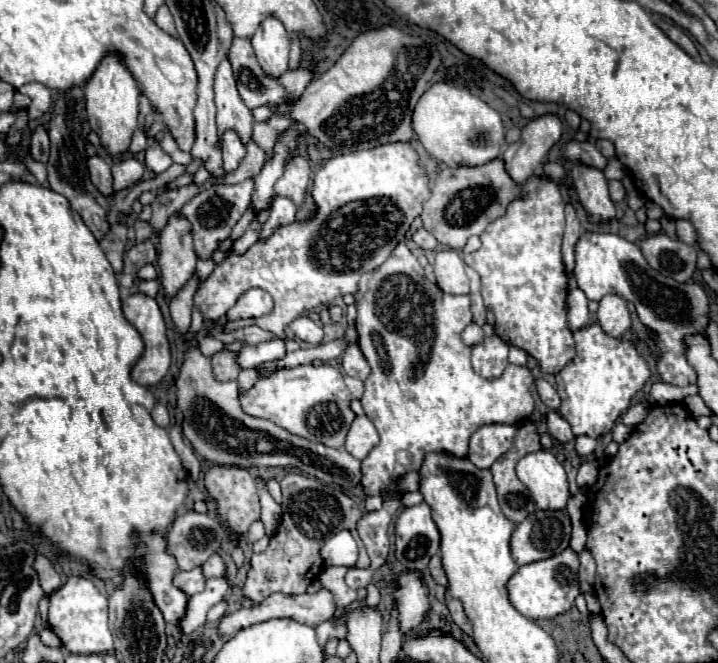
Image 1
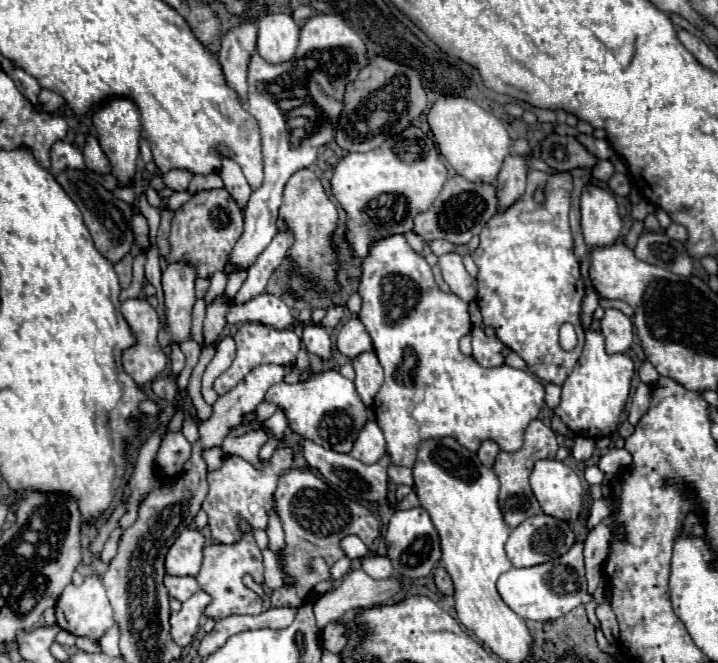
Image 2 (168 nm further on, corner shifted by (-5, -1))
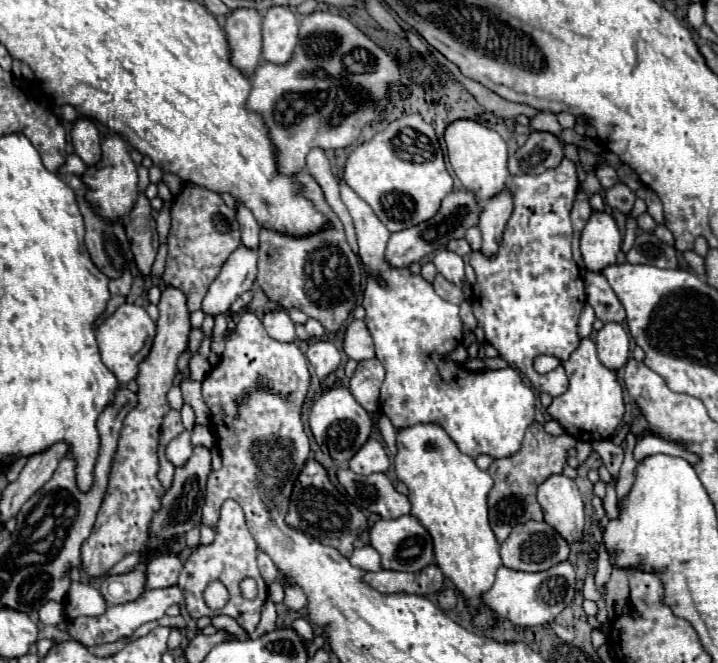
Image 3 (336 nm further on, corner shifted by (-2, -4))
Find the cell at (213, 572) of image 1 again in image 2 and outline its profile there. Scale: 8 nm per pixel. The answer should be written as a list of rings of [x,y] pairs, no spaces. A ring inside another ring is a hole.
[[[243,524],[243,530],[245,530],[245,534],[241,536],[239,544],[233,544],[233,546],[227,546],[227,544],[207,546],[203,566],[201,566],[199,574],[195,576],[201,590],[211,594],[211,598],[213,598],[213,602],[205,608],[205,614],[215,618],[215,620],[231,616],[231,614],[259,614],[259,612],[263,612],[261,598],[253,590],[249,590],[241,580],[245,574],[251,574],[255,578],[255,582],[259,582],[259,584],[263,582],[261,550],[257,548],[255,540],[253,540],[251,528],[247,524]]]

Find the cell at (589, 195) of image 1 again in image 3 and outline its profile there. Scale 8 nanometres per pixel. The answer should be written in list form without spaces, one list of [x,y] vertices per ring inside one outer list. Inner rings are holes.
[[[592,213],[582,231],[582,259],[588,271],[600,273],[616,263],[622,235],[608,213]]]

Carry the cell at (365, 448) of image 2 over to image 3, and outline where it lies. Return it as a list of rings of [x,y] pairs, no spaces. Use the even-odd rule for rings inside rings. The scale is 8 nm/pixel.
[[[370,437],[368,443],[348,461],[348,467],[358,475],[372,475],[372,473],[386,473],[390,467],[390,459],[386,455],[384,445]]]

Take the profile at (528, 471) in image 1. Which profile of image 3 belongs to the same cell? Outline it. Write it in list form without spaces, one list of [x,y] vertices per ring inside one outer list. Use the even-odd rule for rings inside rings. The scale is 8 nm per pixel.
[[[552,475],[552,479],[546,479],[540,485],[538,491],[538,503],[544,511],[544,521],[554,527],[568,543],[580,541],[582,539],[582,531],[584,531],[584,501],[582,495],[576,487],[574,479],[568,479],[564,475]]]

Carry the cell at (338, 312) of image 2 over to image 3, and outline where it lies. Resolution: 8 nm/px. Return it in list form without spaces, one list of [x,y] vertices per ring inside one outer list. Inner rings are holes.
[[[308,319],[308,321],[304,323],[304,327],[306,327],[306,333],[310,335],[312,341],[320,341],[320,339],[324,339],[324,335],[326,335],[324,327],[322,327],[316,319]]]

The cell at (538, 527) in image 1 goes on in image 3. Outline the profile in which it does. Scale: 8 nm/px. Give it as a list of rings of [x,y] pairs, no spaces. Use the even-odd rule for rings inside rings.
[[[528,521],[520,527],[514,527],[510,537],[500,545],[500,557],[502,557],[502,565],[508,569],[516,569],[516,571],[546,571],[562,561],[568,559],[568,543],[558,535],[556,529],[552,529],[548,523],[544,521]]]

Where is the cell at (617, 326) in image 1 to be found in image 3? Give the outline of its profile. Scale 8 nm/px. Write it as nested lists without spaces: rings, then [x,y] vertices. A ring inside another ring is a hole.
[[[606,323],[596,335],[596,347],[602,365],[618,371],[628,361],[630,337],[620,323]]]

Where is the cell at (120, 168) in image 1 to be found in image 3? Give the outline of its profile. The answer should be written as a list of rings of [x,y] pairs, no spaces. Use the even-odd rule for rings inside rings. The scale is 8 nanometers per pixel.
[[[70,155],[68,157],[68,163],[64,163],[64,167],[60,169],[60,175],[82,175],[86,171],[86,163],[78,157],[78,155]]]

